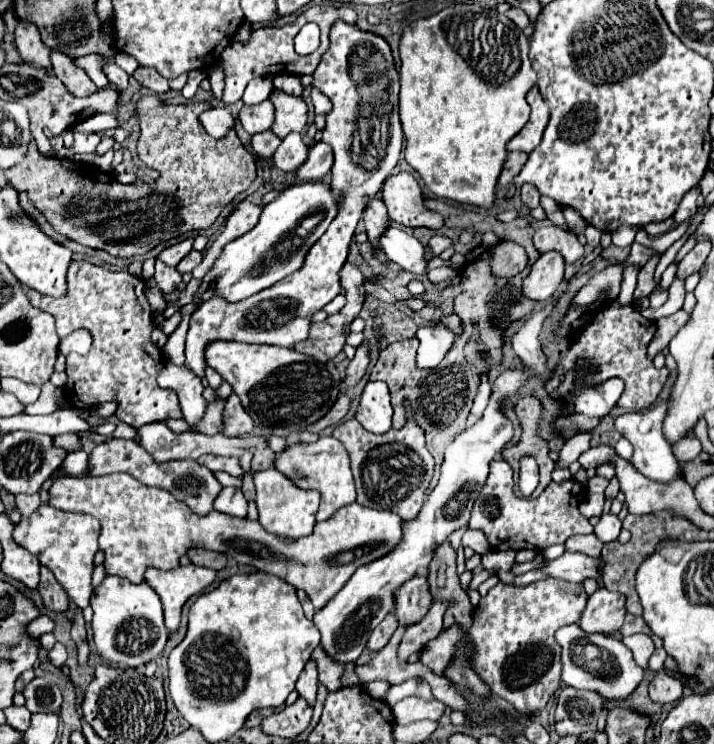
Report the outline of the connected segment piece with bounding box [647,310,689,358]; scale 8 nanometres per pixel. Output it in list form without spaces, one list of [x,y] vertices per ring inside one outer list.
[[[679,310],[667,318],[661,318],[657,322],[657,332],[647,348],[649,356],[653,358],[657,352],[661,352],[671,342],[671,338],[679,332],[679,328],[683,328],[683,324],[687,324],[687,320],[689,320],[689,314],[685,310]]]

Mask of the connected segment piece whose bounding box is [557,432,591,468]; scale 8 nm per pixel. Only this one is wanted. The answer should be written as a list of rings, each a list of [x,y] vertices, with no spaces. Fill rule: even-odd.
[[[577,434],[573,438],[569,438],[565,442],[565,446],[561,448],[561,460],[557,462],[559,468],[567,468],[571,462],[575,462],[583,450],[589,450],[591,448],[591,434]]]

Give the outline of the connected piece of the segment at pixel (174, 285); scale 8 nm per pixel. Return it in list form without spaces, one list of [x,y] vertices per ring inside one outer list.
[[[157,258],[157,260],[155,260],[155,282],[157,282],[157,286],[159,286],[159,290],[161,290],[163,294],[171,294],[171,292],[175,292],[175,290],[179,288],[179,284],[181,284],[181,274],[179,274],[175,268],[163,264],[163,262]]]

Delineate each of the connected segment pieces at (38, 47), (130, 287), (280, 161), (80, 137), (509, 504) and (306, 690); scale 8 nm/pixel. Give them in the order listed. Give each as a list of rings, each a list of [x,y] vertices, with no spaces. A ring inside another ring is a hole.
[[[19,20],[17,30],[15,30],[15,46],[17,46],[19,56],[25,64],[47,70],[47,74],[51,74],[49,72],[51,70],[51,60],[49,60],[51,50],[43,44],[35,24],[23,24]]]
[[[87,260],[71,262],[67,282],[69,292],[63,298],[39,296],[31,290],[27,296],[33,306],[49,312],[57,320],[59,336],[67,336],[79,328],[87,328],[93,336],[93,348],[88,354],[66,356],[65,372],[69,380],[63,390],[69,406],[91,410],[101,402],[115,402],[117,418],[135,428],[169,418],[183,418],[177,394],[157,386],[157,372],[163,368],[163,356],[149,340],[155,324],[145,298],[145,282],[129,272],[105,270]]]
[[[293,132],[285,140],[282,140],[272,157],[272,161],[278,169],[289,172],[289,170],[301,166],[305,162],[305,158],[307,158],[307,152],[305,152],[301,134]]]
[[[75,132],[75,144],[71,150],[67,150],[69,156],[79,154],[79,152],[93,152],[99,144],[101,136],[97,136],[95,132]]]
[[[493,460],[487,484],[483,486],[483,492],[479,494],[479,500],[473,506],[469,528],[483,530],[493,552],[501,552],[501,550],[535,550],[535,552],[539,552],[553,544],[563,544],[573,534],[591,534],[593,532],[593,526],[589,524],[589,520],[579,512],[579,502],[583,500],[583,496],[585,496],[583,484],[567,480],[561,484],[551,482],[539,498],[521,500],[513,494],[513,468],[505,460]]]
[[[309,660],[309,664],[305,666],[305,670],[301,672],[299,680],[297,680],[297,692],[303,700],[307,700],[307,704],[313,708],[315,706],[315,696],[317,696],[317,668],[315,662]]]

